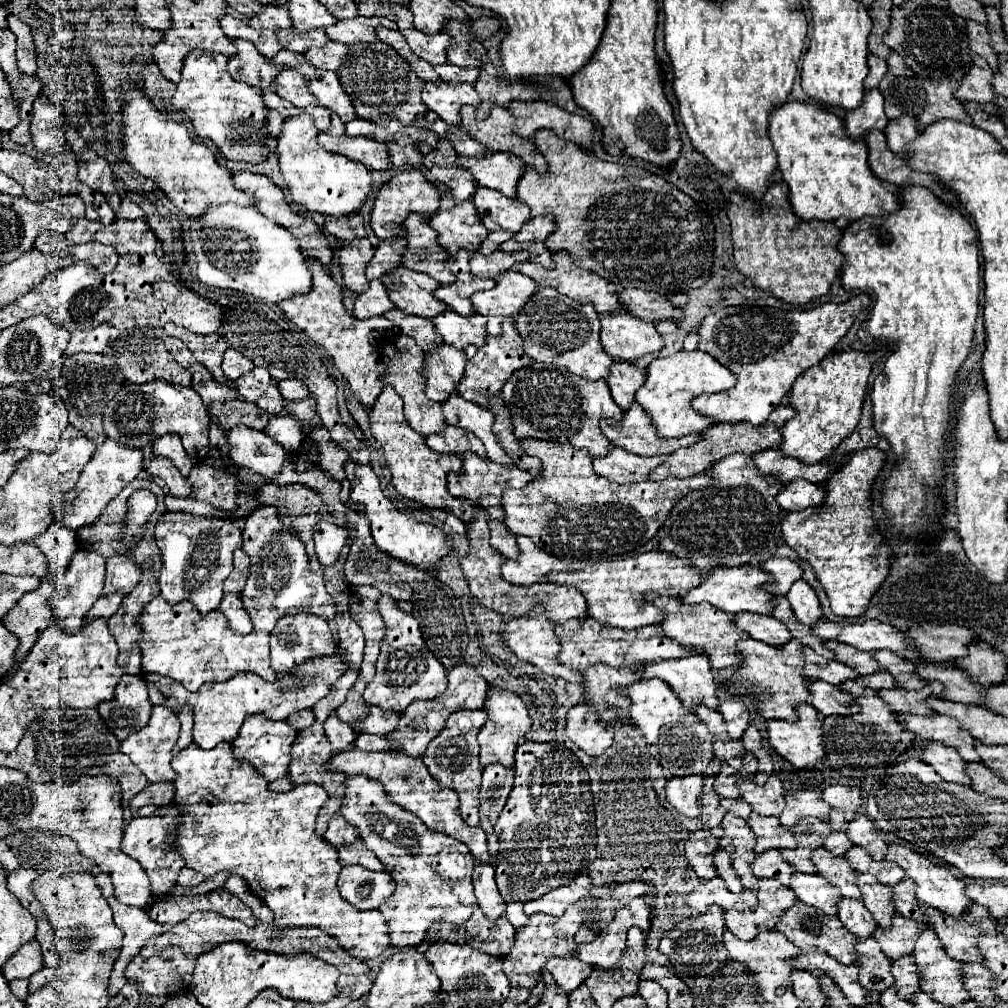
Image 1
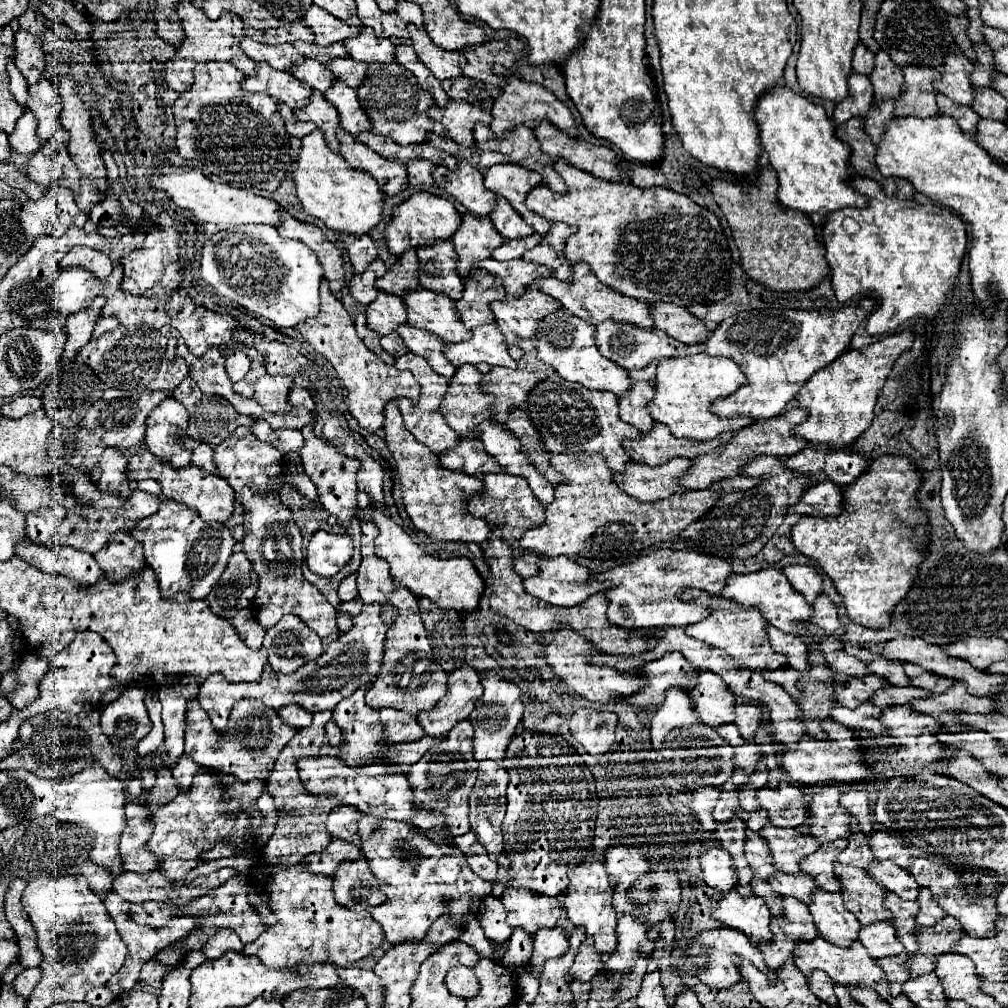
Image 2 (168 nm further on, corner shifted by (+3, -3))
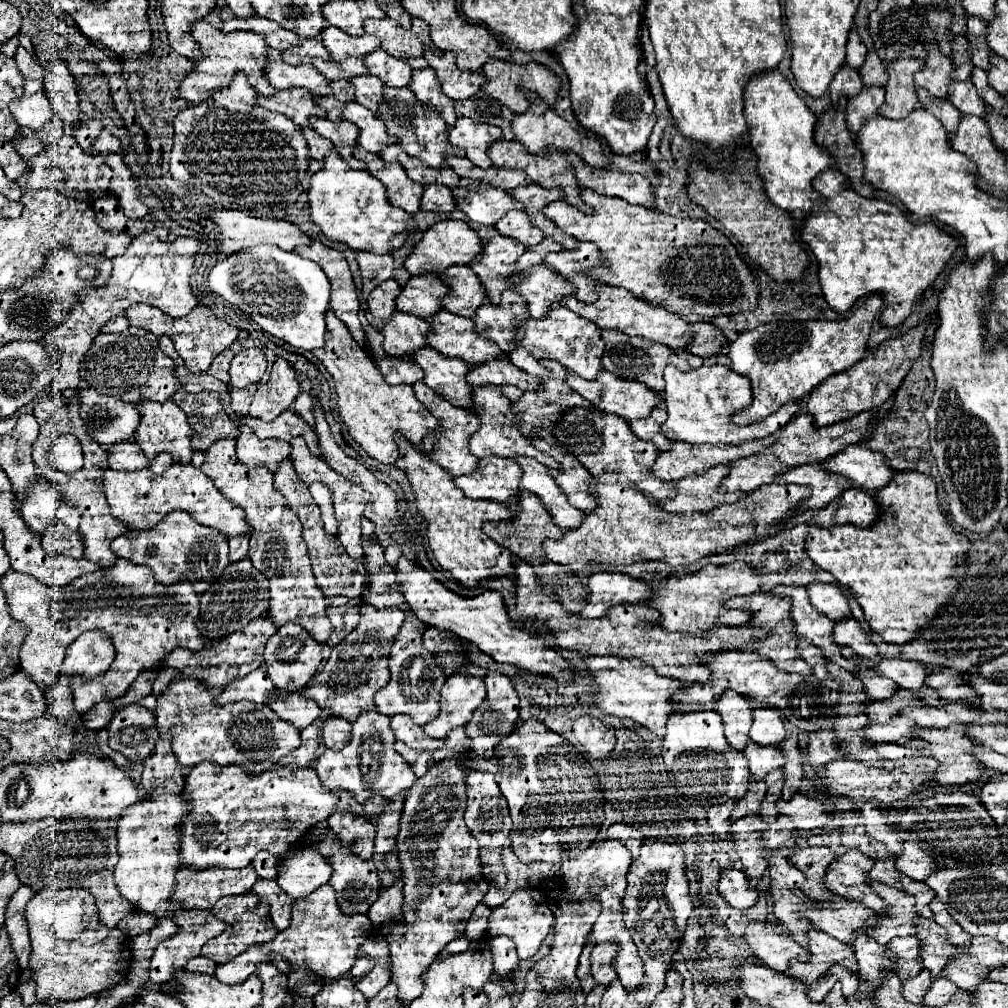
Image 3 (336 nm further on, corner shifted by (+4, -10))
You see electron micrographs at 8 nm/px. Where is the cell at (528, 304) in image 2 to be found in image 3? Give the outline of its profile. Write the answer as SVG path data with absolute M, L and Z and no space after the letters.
M552 307L550 313L544 319L528 319L524 325L524 339L518 343L516 351L510 353L510 361L526 373L546 377L550 371L540 363L540 359L556 359L562 365L566 365L572 373L584 377L584 379L596 379L598 371L602 369L602 329L598 329L594 323L582 319L580 315L572 313L566 307Z

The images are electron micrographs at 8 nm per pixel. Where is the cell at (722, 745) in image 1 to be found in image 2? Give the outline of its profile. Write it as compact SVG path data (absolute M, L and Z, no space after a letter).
M753 740L752 742L736 746L734 749L735 763L739 768L742 769L755 766L763 754L759 745Z

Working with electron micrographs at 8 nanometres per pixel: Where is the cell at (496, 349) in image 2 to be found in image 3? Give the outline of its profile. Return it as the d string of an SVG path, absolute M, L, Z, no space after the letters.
M508 357L502 359L492 359L480 367L472 367L470 373L466 375L466 381L472 387L482 387L482 385L514 385L520 391L536 391L542 383L542 379L528 375L520 369L516 369Z

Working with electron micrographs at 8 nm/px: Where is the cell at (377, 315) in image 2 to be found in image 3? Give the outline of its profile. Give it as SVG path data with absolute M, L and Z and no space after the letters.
M394 313L390 321L384 325L384 351L388 355L414 355L422 347L426 347L426 331L430 325L426 319L408 315L408 313Z

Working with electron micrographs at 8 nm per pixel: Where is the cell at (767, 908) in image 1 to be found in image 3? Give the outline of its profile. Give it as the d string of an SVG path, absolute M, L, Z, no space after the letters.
M812 929L808 933L808 939L810 939L812 961L810 963L792 961L790 969L788 969L790 977L802 979L802 983L810 985L810 983L816 983L822 975L826 975L826 971L830 971L830 967L834 963L838 963L858 975L858 963L854 963L854 951L850 951L848 945L844 945L838 939L834 939L822 931L816 931L816 929Z

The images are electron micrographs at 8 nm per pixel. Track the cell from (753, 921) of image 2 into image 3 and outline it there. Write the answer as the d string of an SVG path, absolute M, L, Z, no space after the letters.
M750 923L746 927L744 937L752 947L754 955L774 971L786 973L792 959L798 959L798 961L810 959L810 951L802 949L792 939L792 933L784 925Z

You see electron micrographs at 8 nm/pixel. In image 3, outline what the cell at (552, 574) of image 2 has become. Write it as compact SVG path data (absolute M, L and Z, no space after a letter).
M596 573L586 579L590 589L582 617L602 617L608 607L626 603L646 603L652 595L652 585L622 573Z

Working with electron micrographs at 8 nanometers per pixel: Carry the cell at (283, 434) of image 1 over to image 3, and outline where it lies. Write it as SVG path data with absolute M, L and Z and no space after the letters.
M240 425L238 459L248 467L266 467L276 473L278 465L290 455L290 445L280 439L258 439L250 427Z

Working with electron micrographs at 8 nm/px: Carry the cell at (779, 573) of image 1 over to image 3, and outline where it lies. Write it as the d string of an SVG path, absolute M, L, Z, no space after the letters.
M812 583L812 585L808 585L808 593L810 593L810 601L812 601L814 609L824 613L832 621L852 617L850 603L848 603L848 599L842 595L842 591L836 585Z

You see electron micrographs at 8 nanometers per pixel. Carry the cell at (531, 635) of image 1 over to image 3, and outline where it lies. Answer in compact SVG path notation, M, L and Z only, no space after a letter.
M586 657L588 672L593 677L593 687L600 687L600 693L594 697L594 705L608 715L630 717L636 723L658 729L664 727L668 717L674 713L672 695L682 691L686 683L656 675L652 667L646 667L640 659L618 659L618 657Z

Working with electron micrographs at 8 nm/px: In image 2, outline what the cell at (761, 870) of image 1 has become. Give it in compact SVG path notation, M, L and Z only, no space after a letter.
M777 872L771 880L769 880L771 888L779 894L779 896L793 896L805 904L811 902L811 894L817 888L817 884L813 882L811 876L807 876L805 872L797 872L795 876L785 874L785 872Z

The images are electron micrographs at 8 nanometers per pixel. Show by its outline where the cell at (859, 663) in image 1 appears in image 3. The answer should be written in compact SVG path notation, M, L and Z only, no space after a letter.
M882 659L875 670L884 677L890 677L898 683L898 687L904 689L920 689L928 677L928 671L924 665L912 660Z

